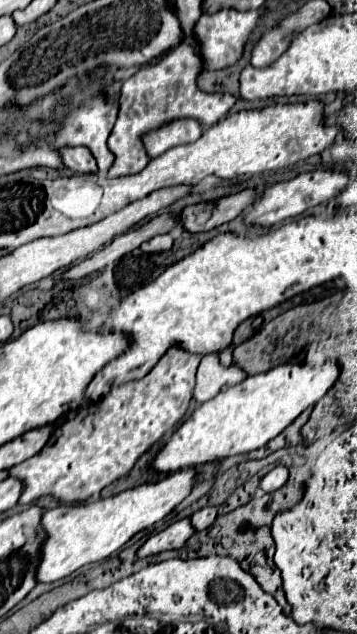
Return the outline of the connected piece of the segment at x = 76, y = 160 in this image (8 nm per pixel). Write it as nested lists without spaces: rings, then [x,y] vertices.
[[[67,147],[61,151],[61,155],[63,155],[63,163],[73,173],[97,173],[95,157],[87,147]]]

